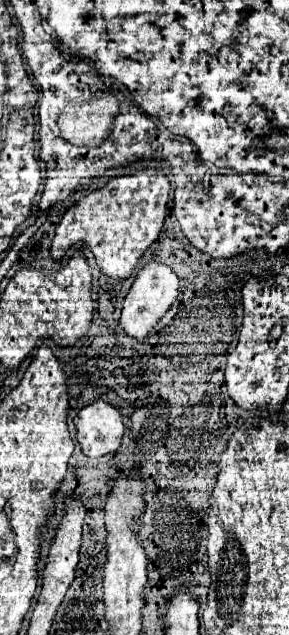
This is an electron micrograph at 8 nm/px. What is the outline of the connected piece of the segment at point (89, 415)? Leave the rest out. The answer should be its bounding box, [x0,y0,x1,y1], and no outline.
[73,401,125,457]

